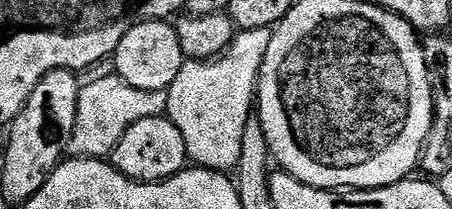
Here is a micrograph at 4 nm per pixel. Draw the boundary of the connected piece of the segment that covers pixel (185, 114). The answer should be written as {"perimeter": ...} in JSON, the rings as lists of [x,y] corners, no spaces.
{"perimeter":[[[240,30],[236,33],[231,45],[222,51],[223,55],[210,60],[184,61],[181,72],[177,72],[177,80],[167,89],[166,117],[177,124],[181,137],[185,139],[188,159],[196,167],[220,172],[234,171],[241,160],[241,136],[245,136],[245,124],[253,117],[253,107],[257,102],[259,85],[259,69],[265,60],[265,52],[269,52],[271,30]]]}

